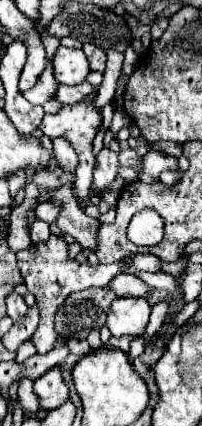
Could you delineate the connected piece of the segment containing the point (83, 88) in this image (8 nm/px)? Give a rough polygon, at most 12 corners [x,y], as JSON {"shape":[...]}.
{"shape":[[88,81],[60,85],[56,99],[66,105],[80,103],[94,91]]}

